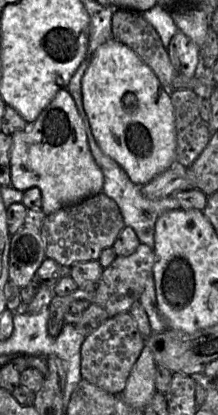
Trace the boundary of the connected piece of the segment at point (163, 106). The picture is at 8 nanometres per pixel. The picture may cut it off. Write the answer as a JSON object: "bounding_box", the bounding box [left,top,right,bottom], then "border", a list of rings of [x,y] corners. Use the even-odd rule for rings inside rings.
{"bounding_box":[82,38,176,186],"border":[[[111,38],[97,48],[82,77],[82,101],[93,137],[101,151],[113,159],[138,186],[149,183],[176,163],[174,109],[169,93],[140,57]]]}

